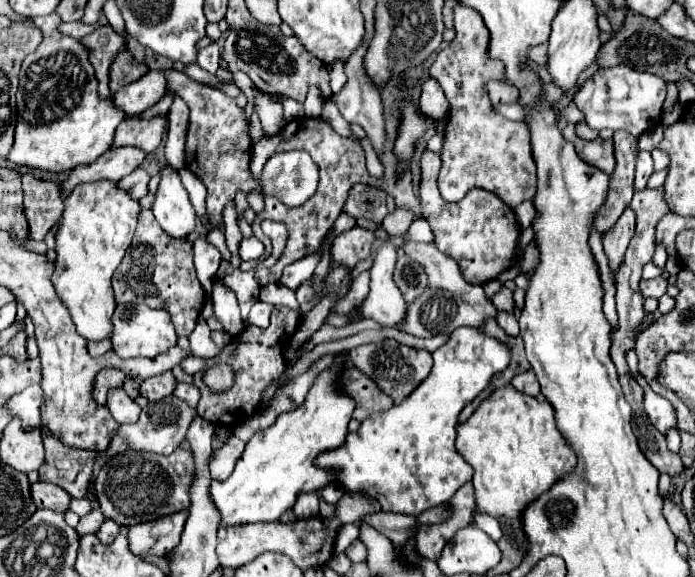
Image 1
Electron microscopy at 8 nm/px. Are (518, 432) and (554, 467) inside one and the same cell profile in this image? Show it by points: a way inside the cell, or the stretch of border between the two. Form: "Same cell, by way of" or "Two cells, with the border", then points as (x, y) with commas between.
Same cell, by way of (534, 452)

